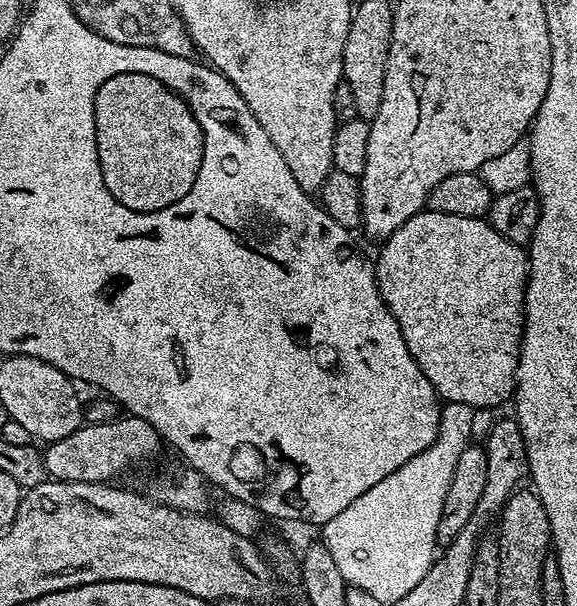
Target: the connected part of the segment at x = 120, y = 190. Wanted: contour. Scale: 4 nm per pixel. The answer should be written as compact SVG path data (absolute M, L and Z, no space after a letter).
M119 73L118 76L111 77L102 84L102 88L96 94L95 98L95 126L96 139L98 140L99 162L103 172L103 180L109 188L112 195L122 204L126 205L132 211L160 211L162 208L169 207L170 204L176 203L190 192L194 186L198 172L204 168L204 136L203 125L196 120L189 106L179 93L171 90L169 85L158 80L152 75L144 73Z

